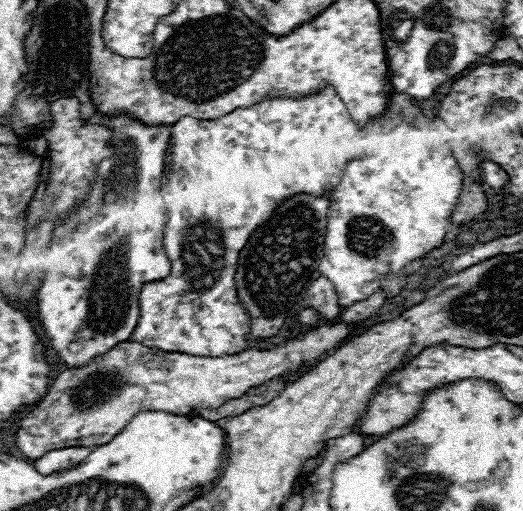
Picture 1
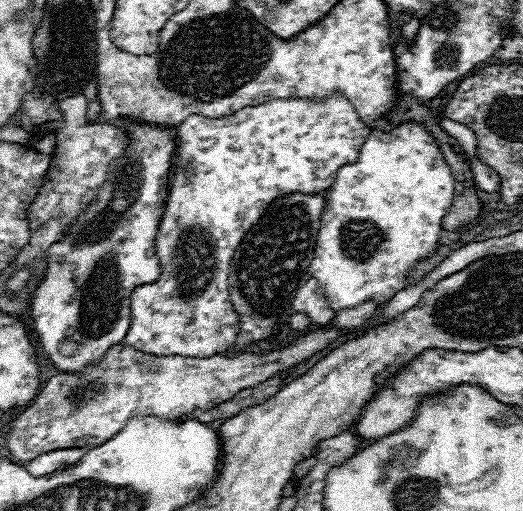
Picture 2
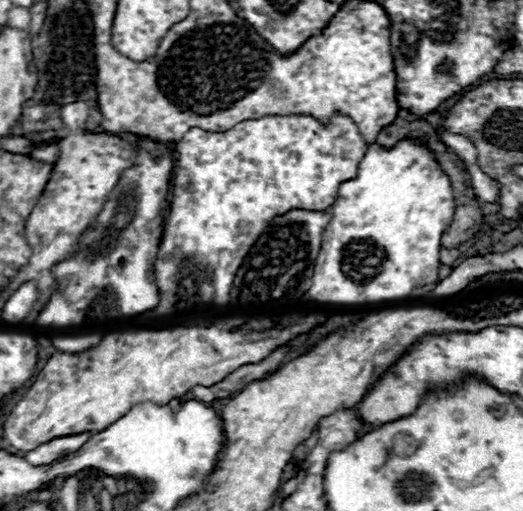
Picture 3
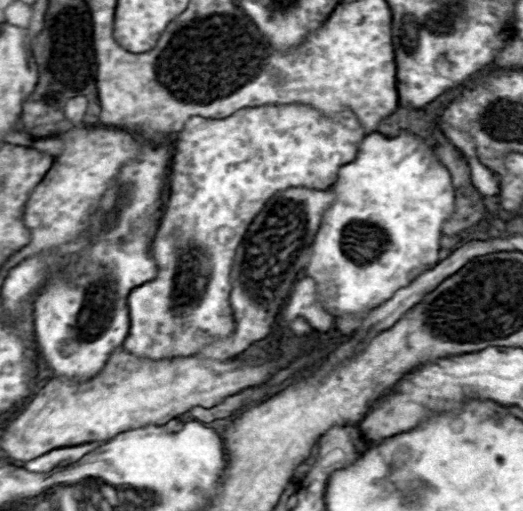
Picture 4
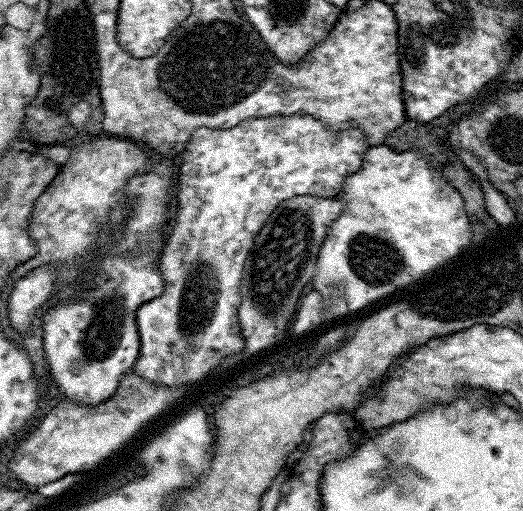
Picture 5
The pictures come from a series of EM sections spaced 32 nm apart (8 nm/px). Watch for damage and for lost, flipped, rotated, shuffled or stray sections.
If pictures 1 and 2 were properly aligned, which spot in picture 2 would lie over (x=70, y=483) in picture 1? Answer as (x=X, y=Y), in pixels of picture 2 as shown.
(x=62, y=485)

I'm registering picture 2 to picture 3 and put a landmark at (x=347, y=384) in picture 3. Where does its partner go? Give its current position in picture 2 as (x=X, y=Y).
(x=347, y=403)

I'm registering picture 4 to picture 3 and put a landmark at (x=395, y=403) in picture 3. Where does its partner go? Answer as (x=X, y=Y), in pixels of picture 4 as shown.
(x=395, y=418)

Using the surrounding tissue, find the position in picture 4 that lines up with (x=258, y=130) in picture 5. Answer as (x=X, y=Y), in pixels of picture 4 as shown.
(x=253, y=120)

